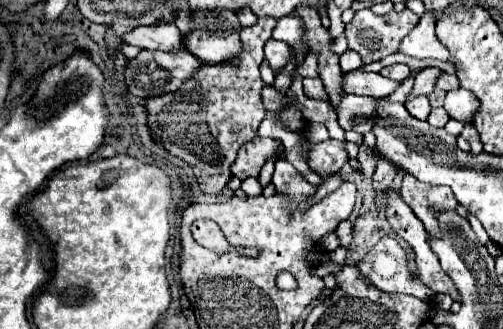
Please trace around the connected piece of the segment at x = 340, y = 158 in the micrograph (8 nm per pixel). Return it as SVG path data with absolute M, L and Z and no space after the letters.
M324 140L320 144L314 144L308 152L310 168L320 172L320 174L332 174L332 172L340 172L342 164L348 162L348 152L344 148L344 140Z

